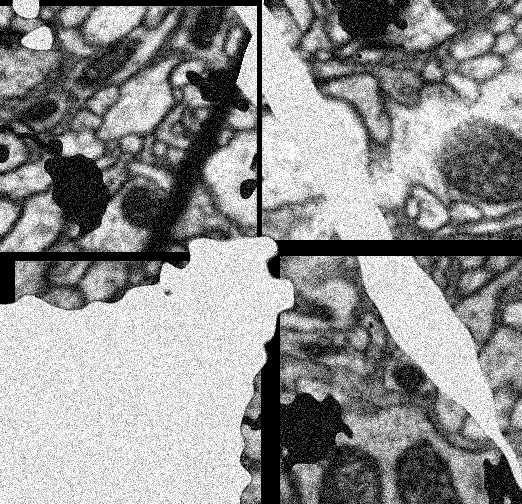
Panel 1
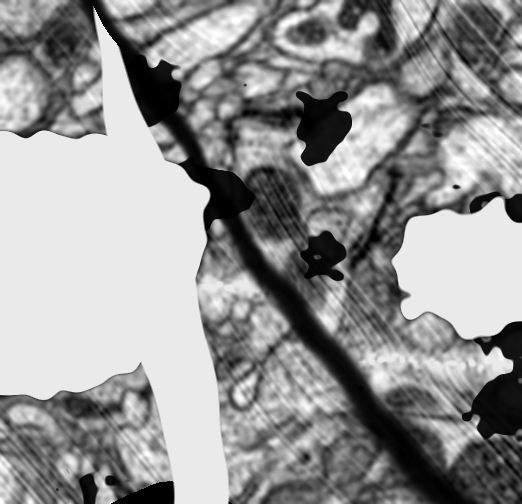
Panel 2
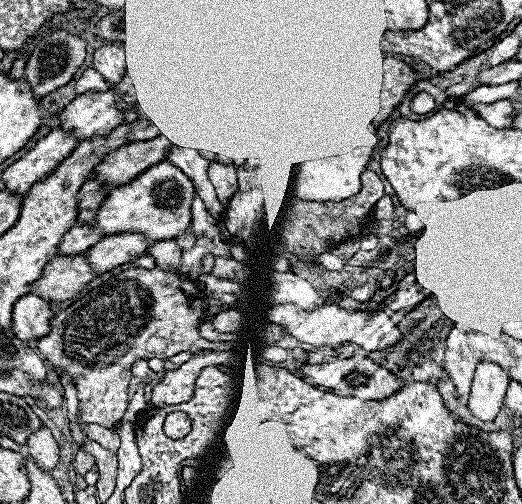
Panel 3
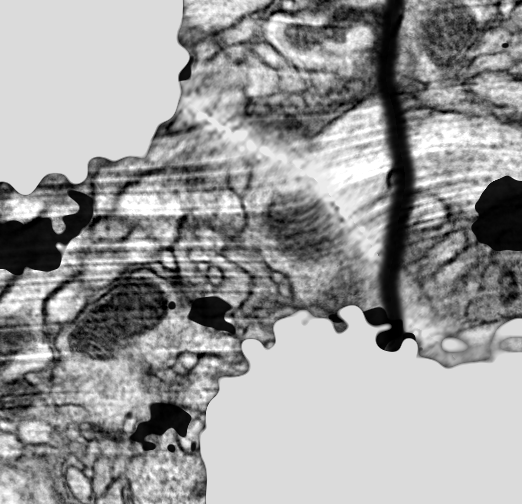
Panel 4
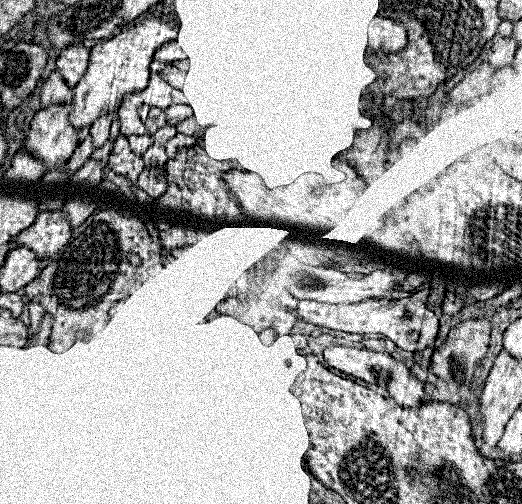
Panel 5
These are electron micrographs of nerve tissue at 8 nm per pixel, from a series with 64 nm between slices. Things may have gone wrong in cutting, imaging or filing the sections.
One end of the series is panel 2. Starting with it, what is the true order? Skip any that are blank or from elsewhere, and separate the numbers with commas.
2, 4, 3, 5, 1

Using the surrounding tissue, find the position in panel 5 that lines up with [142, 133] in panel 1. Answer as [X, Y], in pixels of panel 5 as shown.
[108, 122]

